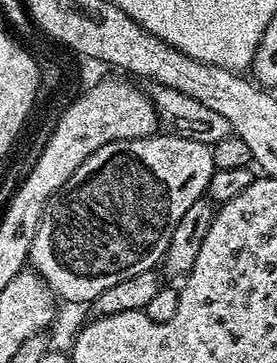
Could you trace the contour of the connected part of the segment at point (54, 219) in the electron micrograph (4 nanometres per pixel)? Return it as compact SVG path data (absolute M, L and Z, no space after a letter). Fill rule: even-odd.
M157 132L146 138L119 138L117 142L102 144L102 148L86 156L74 176L43 203L40 226L28 252L31 269L61 303L84 304L91 304L106 288L114 288L114 284L122 284L122 280L130 280L138 276L138 272L155 271L161 265L178 220L186 216L190 204L205 197L216 170L211 146L177 138L171 132Z

